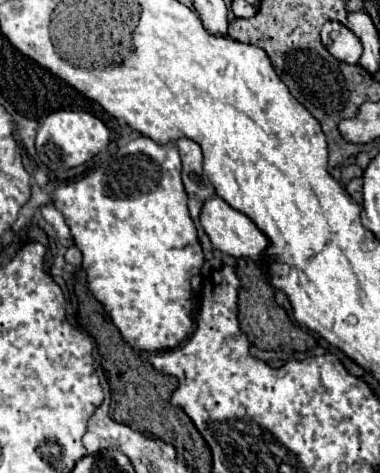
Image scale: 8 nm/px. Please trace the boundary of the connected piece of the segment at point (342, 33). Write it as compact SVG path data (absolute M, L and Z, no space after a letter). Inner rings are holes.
M329 21L323 25L321 41L333 57L345 63L357 63L363 53L363 47L359 39L353 35L353 31L349 31L343 23L337 21Z

